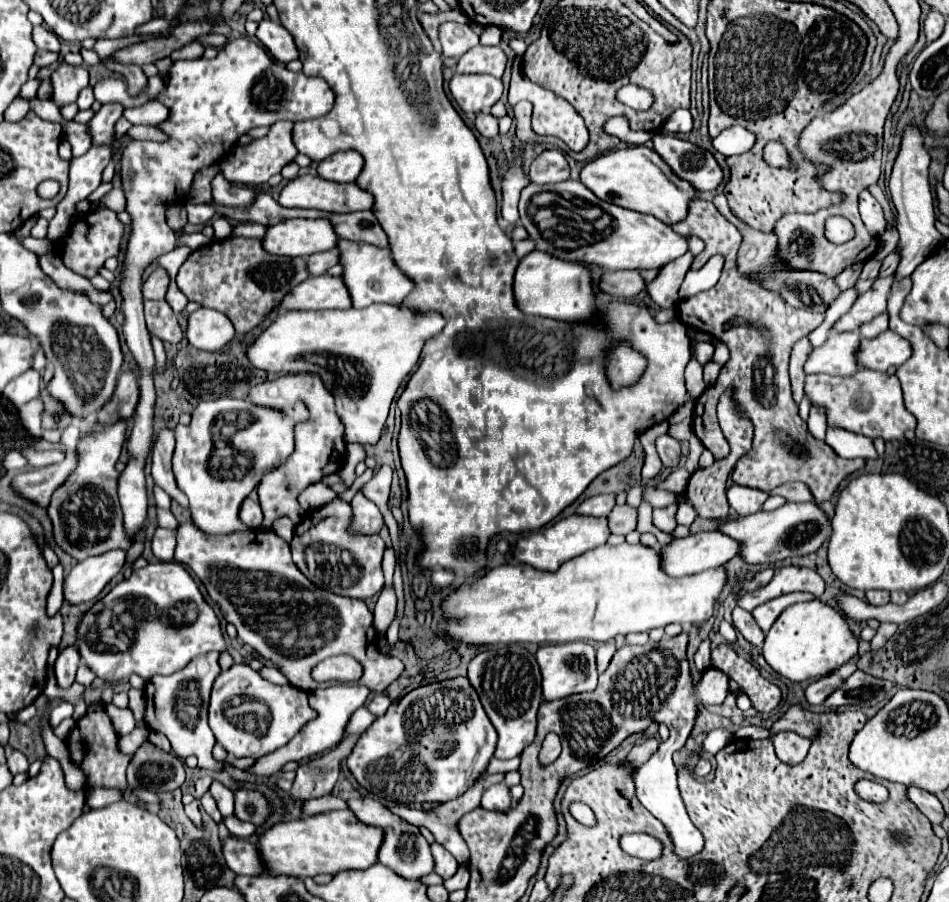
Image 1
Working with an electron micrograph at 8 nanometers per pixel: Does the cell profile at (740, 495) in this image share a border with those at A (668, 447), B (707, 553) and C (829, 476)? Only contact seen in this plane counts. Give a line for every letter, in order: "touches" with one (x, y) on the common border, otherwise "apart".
A: apart
B: apart
C: touches (751, 487)

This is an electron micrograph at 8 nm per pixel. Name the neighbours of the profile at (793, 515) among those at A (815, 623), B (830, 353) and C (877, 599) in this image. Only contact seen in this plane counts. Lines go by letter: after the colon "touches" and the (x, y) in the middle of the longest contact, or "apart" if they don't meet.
A: apart
B: apart
C: apart

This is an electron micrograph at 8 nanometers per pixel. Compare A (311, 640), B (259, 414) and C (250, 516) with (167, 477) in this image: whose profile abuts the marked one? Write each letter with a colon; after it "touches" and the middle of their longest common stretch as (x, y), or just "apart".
A: touches (179, 504)
B: touches (173, 472)
C: apart

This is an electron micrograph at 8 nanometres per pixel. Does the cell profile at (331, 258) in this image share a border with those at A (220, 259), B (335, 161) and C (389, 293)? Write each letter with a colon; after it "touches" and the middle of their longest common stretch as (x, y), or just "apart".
A: touches (307, 267)
B: apart
C: touches (339, 254)

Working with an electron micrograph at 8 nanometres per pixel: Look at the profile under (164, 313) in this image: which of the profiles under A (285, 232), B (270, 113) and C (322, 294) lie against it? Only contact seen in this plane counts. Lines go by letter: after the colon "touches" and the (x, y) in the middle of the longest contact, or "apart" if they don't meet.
A: apart
B: touches (144, 317)
C: apart

